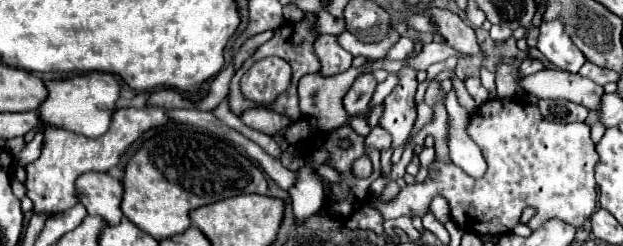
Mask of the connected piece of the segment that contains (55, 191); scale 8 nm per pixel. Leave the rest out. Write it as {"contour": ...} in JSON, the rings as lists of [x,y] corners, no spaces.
{"contour":[[[122,108],[116,110],[112,116],[112,124],[106,134],[98,138],[88,136],[74,136],[74,132],[58,132],[58,128],[46,128],[44,136],[44,150],[42,156],[26,166],[26,196],[34,202],[36,214],[46,212],[60,212],[74,206],[78,200],[74,196],[74,180],[84,172],[108,172],[110,168],[118,166],[120,156],[124,150],[140,138],[142,132],[160,126],[166,122],[164,108]]]}

